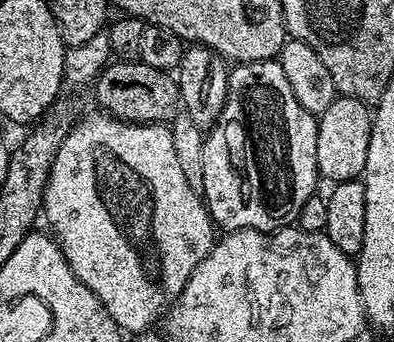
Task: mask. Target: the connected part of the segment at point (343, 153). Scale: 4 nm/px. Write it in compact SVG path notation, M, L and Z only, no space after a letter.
M337 97L317 118L317 139L315 140L315 160L317 172L322 179L329 184L338 182L352 182L360 179L365 173L367 164L367 147L371 144L371 132L373 131L373 115L370 107L364 102Z

